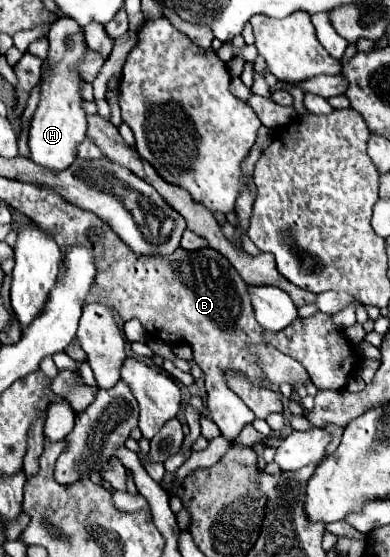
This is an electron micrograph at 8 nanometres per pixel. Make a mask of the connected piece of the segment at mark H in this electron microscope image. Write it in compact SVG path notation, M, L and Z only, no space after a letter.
M59 17L49 27L47 39L49 39L49 53L45 59L47 73L41 79L41 99L31 119L29 149L31 149L31 159L35 163L39 163L45 169L61 171L73 163L77 145L85 139L85 131L87 131L87 115L83 111L83 99L81 99L83 79L79 77L79 65L83 61L87 45L81 27L71 17Z

